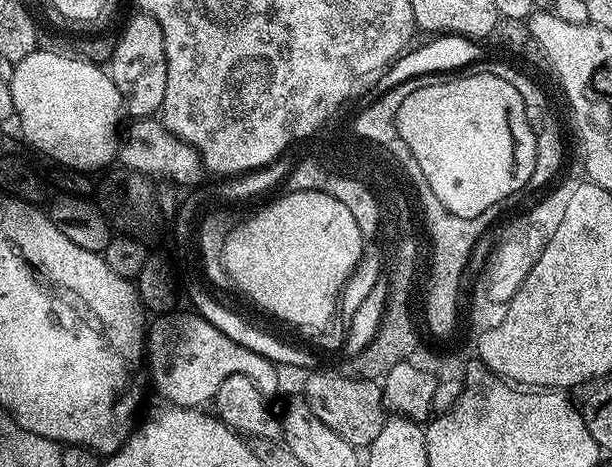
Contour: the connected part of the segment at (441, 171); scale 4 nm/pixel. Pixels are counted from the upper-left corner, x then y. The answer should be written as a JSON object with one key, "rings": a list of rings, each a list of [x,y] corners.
{"rings":[[[479,74],[461,81],[453,81],[453,85],[437,85],[437,89],[421,89],[421,93],[413,93],[405,105],[401,105],[401,133],[405,133],[405,141],[413,145],[413,153],[417,153],[417,161],[421,161],[421,169],[425,169],[425,177],[429,177],[433,189],[437,189],[439,197],[436,199],[447,207],[455,215],[466,219],[487,211],[492,205],[500,206],[512,193],[517,193],[521,188],[528,186],[532,179],[532,168],[535,167],[537,134],[535,125],[528,121],[525,114],[525,105],[519,92],[515,91],[510,83],[504,79],[496,78],[495,75]]]}

